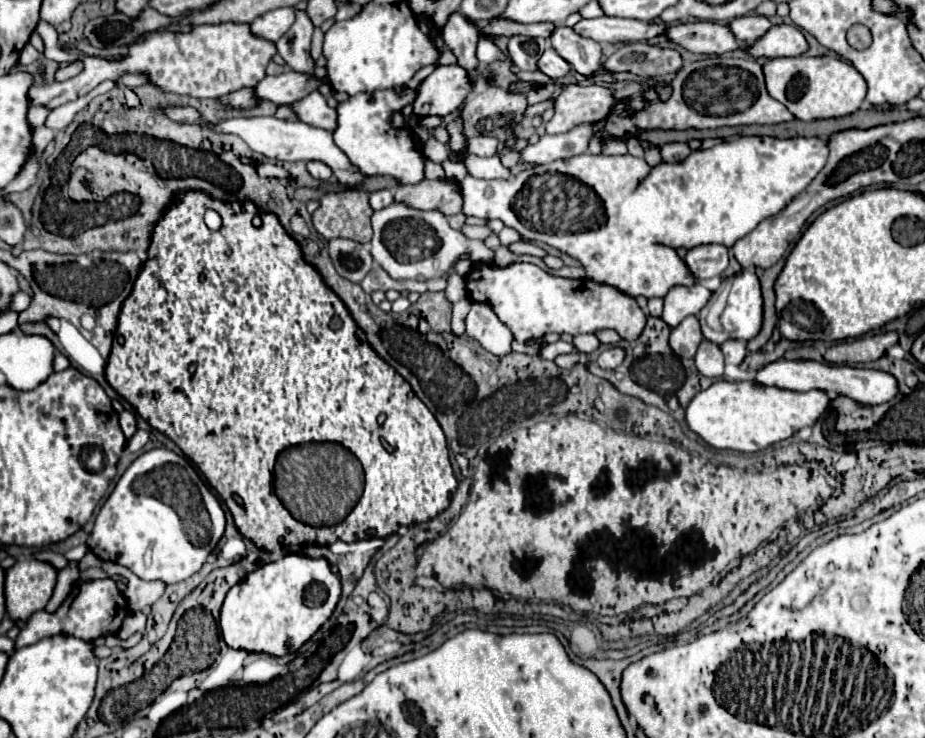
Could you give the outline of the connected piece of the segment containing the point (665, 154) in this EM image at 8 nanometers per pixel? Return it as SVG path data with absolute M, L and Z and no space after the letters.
M663 144L659 150L661 150L663 162L681 162L691 152L687 144Z

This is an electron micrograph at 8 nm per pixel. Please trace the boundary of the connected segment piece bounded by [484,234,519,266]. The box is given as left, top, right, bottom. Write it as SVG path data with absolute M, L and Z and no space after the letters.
M496 234L489 236L484 243L486 246L491 246L491 248L494 249L494 264L497 264L497 266L509 266L509 264L513 264L513 262L515 262L513 258L519 258L519 254L511 254L507 246L500 244Z

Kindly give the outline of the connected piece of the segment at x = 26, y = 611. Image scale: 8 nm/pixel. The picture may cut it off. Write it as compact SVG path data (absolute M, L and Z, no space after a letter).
M39 560L15 562L5 572L5 608L11 620L29 620L33 612L43 610L53 594L55 582L57 582L57 570L51 564Z

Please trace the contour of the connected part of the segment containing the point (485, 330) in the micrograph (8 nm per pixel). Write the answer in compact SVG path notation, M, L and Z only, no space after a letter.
M473 302L465 324L467 324L467 334L473 340L477 340L487 352L495 356L507 356L511 352L513 334L505 324L501 324L501 320L487 304Z

